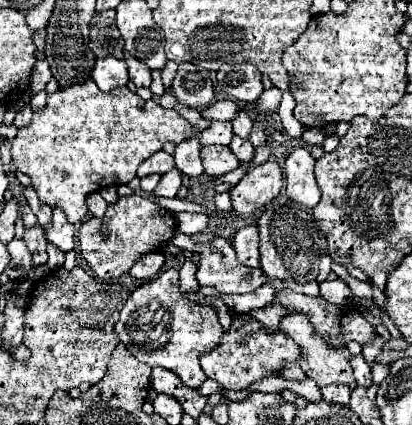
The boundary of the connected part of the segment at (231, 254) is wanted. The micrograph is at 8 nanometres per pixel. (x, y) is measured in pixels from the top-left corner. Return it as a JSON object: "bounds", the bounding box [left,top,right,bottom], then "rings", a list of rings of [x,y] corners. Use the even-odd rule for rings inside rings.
{"bounds":[173,232,267,294],"rings":[[[177,232],[173,236],[173,244],[175,246],[181,246],[183,250],[191,250],[191,252],[197,252],[199,254],[199,270],[195,274],[199,288],[211,286],[219,294],[245,294],[245,292],[255,292],[261,284],[267,282],[265,274],[261,274],[259,268],[247,268],[247,266],[243,266],[243,264],[237,262],[235,250],[231,246],[231,242],[225,240],[225,238],[213,238],[209,242],[199,244],[191,236],[185,236],[185,234]]]}

